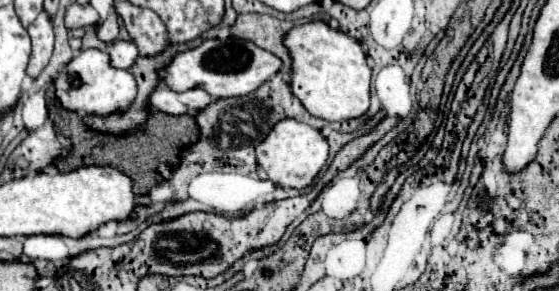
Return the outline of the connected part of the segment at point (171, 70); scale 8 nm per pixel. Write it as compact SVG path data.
M207 39L193 49L177 53L171 59L171 63L161 67L157 73L161 83L165 83L173 91L203 87L211 97L223 99L223 97L241 97L255 91L261 83L269 81L279 69L281 69L281 61L273 53L259 49L251 41Z

